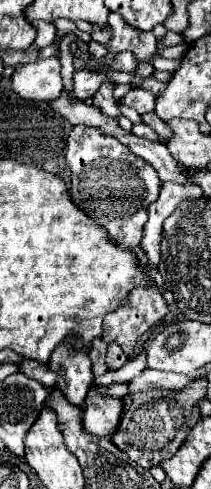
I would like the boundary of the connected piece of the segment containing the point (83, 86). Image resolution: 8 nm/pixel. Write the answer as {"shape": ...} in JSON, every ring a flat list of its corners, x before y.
{"shape":[[87,70,75,72,73,74,73,94,75,94,75,98,79,98,79,100,91,98,103,80,107,80,103,74,95,74,95,72,87,72]]}

